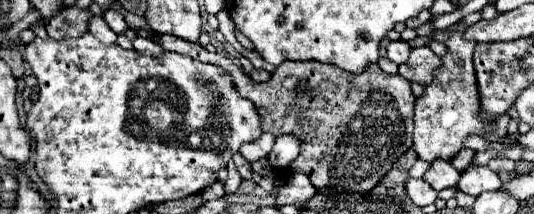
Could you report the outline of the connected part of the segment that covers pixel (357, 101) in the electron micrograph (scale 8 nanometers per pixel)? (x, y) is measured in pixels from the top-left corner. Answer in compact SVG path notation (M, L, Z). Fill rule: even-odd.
M158 35L156 43L166 51L194 55L202 63L220 65L232 77L236 91L254 103L264 133L274 137L290 133L300 139L300 155L284 173L304 173L322 193L368 193L412 147L416 97L408 79L384 73L378 63L368 65L362 75L350 75L336 65L318 61L284 61L268 81L252 83L232 59L210 53L198 43L188 43L172 35ZM358 77L362 79L360 85L356 83ZM334 91L340 93L336 95Z

